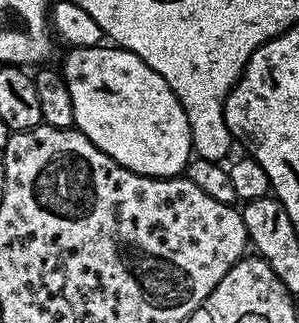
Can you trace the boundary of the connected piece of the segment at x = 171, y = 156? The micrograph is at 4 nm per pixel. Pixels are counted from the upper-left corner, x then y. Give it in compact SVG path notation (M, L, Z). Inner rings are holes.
M101 44L90 48L71 48L66 62L60 65L68 91L72 91L72 111L78 132L84 134L97 149L104 151L104 155L128 167L128 171L145 177L179 176L192 160L190 124L180 99L176 99L172 87L168 87L168 83L164 83L164 79L160 79L148 63L126 49L104 48Z

